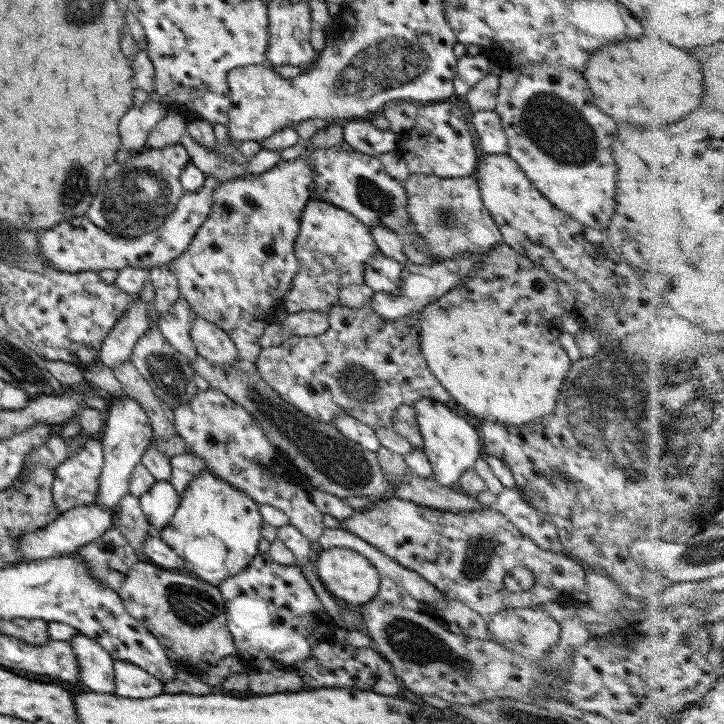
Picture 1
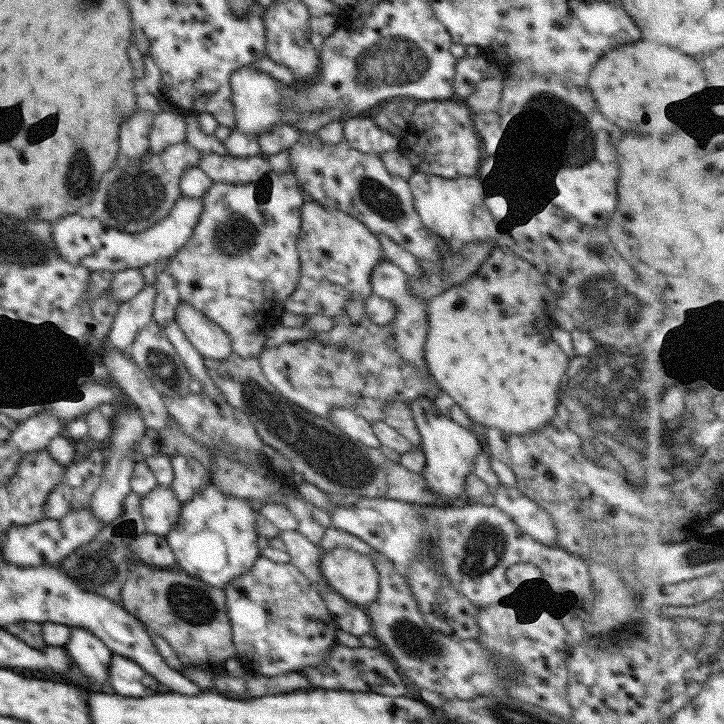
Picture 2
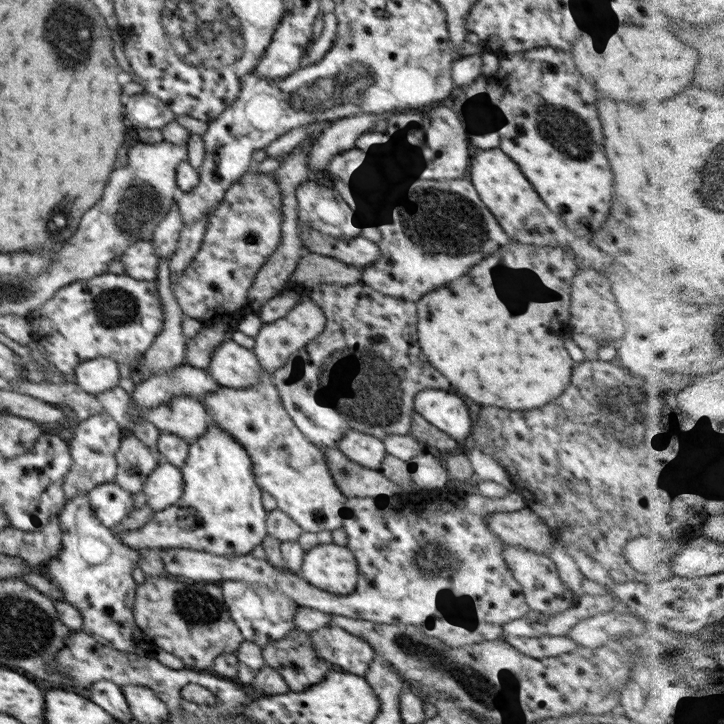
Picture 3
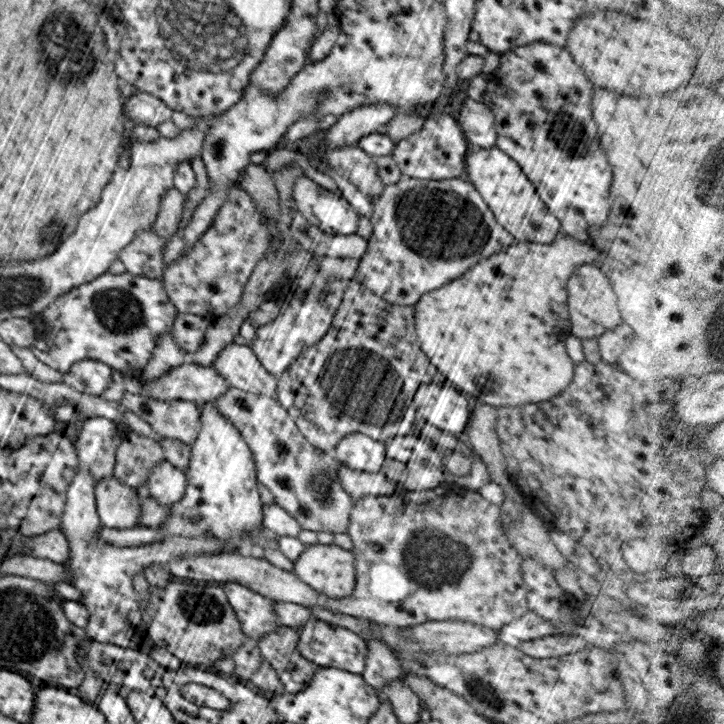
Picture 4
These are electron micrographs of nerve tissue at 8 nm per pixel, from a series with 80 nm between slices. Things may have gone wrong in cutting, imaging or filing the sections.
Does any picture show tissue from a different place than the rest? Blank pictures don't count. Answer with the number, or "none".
none

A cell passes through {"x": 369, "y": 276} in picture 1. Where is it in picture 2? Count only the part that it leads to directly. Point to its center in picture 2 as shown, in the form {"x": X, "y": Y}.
{"x": 411, "y": 326}

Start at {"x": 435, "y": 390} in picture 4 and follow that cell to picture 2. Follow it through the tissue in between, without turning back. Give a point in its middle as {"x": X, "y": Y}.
{"x": 451, "y": 451}

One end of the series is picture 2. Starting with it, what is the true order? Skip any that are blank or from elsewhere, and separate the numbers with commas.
2, 1, 3, 4

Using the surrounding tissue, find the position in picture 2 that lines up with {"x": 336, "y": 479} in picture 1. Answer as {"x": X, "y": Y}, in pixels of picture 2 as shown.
{"x": 336, "y": 479}

